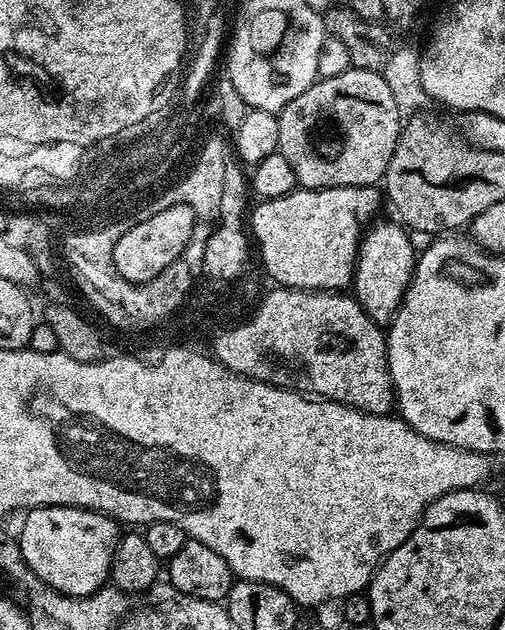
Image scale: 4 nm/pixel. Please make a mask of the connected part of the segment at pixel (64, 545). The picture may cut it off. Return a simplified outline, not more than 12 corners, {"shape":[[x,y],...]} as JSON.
{"shape":[[76,506],[26,511],[19,551],[70,598],[103,589],[121,526]]}

